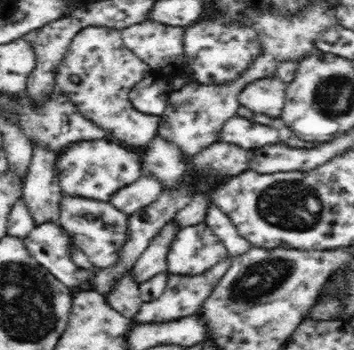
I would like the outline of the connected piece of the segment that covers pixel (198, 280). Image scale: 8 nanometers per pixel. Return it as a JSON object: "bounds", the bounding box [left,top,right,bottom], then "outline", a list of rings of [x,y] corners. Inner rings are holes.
{"bounds":[132,260,231,324],"outline":[[[231,260],[227,262],[219,262],[217,266],[213,266],[211,270],[207,270],[203,274],[197,276],[185,276],[167,274],[167,286],[165,292],[151,302],[144,302],[139,307],[139,312],[135,314],[132,322],[136,324],[149,324],[149,322],[169,322],[179,318],[188,317],[195,314],[197,310],[200,310],[201,304],[209,298],[209,294],[213,292],[213,288],[217,286],[217,282],[223,278],[225,270],[229,270],[231,266]]]}

